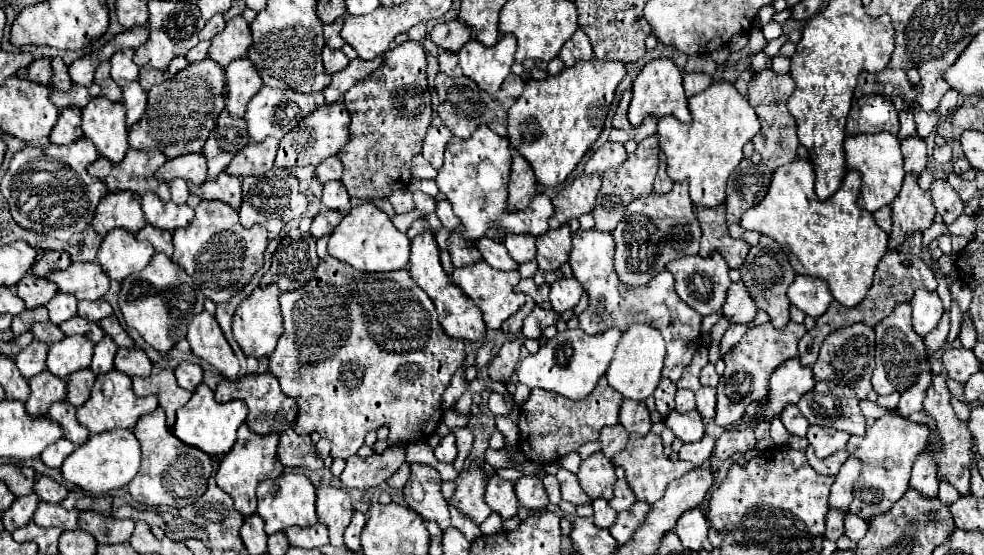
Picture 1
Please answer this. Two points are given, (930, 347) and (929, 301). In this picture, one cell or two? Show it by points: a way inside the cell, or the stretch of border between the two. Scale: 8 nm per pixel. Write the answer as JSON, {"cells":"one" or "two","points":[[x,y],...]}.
{"cells":"two","points":[[923,338],[925,338],[930,332],[933,332],[933,329],[937,328],[937,325],[940,323],[940,320],[942,319],[942,316],[945,312]]}

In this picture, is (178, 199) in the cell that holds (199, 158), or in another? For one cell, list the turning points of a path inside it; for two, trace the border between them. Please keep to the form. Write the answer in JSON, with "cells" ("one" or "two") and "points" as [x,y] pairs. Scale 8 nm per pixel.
{"cells":"two","points":[[169,184],[174,178],[181,178],[182,180],[185,180],[189,183]]}

